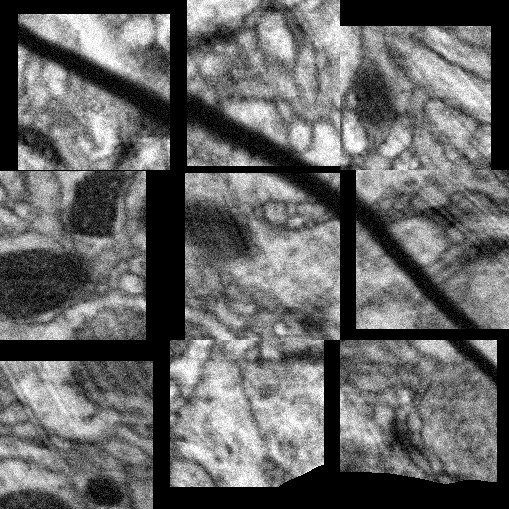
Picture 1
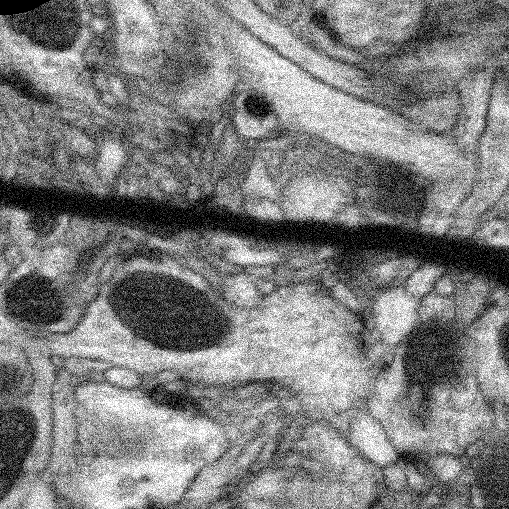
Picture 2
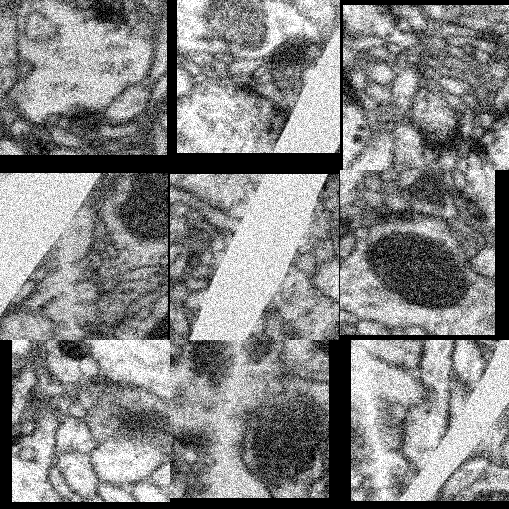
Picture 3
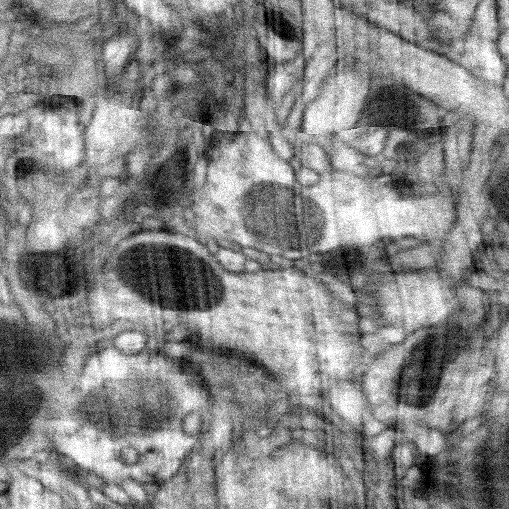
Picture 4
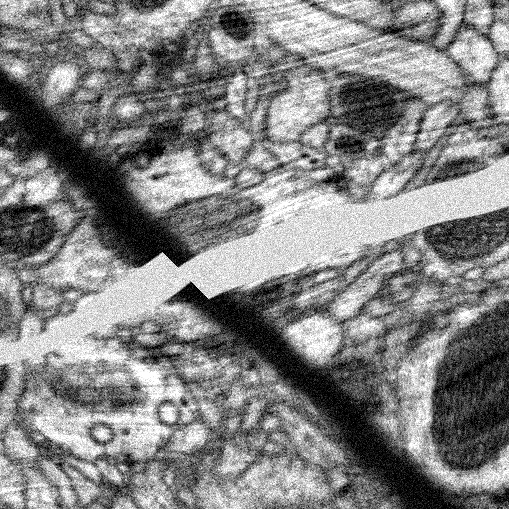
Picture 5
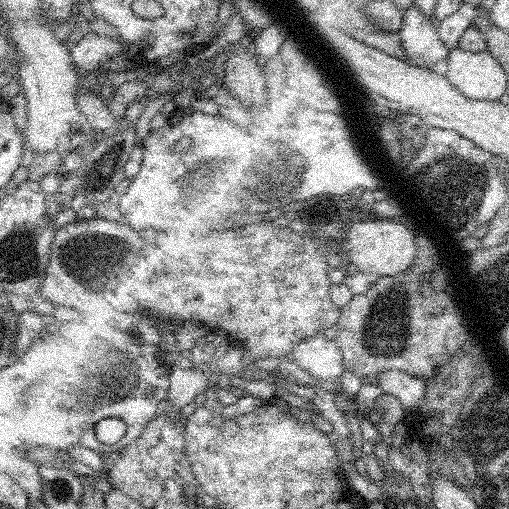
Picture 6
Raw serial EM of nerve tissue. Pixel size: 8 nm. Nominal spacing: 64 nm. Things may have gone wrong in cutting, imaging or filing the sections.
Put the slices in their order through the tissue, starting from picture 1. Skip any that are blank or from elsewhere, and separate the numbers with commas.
1, 6, 4, 5, 2, 3

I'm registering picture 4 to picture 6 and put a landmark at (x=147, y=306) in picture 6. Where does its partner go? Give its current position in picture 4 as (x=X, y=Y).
(x=199, y=332)

